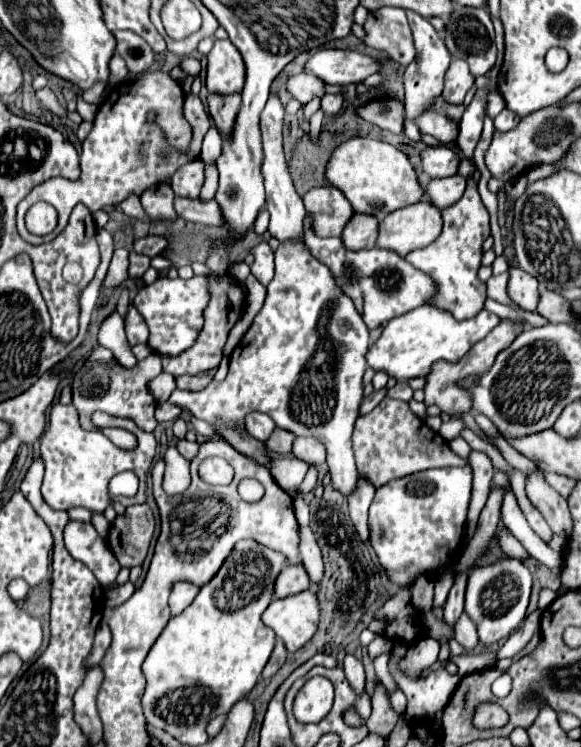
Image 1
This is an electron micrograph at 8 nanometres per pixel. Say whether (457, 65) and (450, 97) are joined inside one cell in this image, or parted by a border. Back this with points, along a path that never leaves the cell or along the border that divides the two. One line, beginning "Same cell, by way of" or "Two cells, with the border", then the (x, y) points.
Same cell, by way of (453, 82)

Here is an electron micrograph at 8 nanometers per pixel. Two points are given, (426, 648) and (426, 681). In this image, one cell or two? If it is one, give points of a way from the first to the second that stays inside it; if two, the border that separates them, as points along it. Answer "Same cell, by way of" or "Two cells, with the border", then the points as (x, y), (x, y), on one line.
Two cells, with the border (407, 674), (409, 675), (409, 677), (415, 677), (416, 674), (420, 673), (420, 670), (430, 669), (437, 662)

